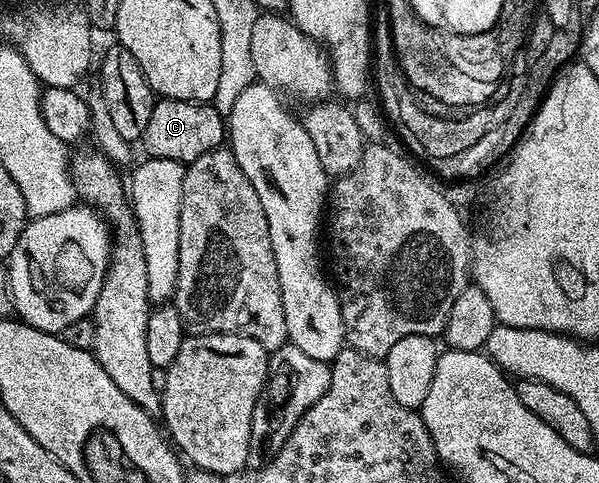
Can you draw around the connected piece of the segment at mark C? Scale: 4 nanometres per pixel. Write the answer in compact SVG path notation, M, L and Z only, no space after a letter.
M161 98L154 103L151 118L147 118L143 145L152 158L171 158L187 166L195 158L203 158L203 154L222 147L226 140L226 117L212 103Z

